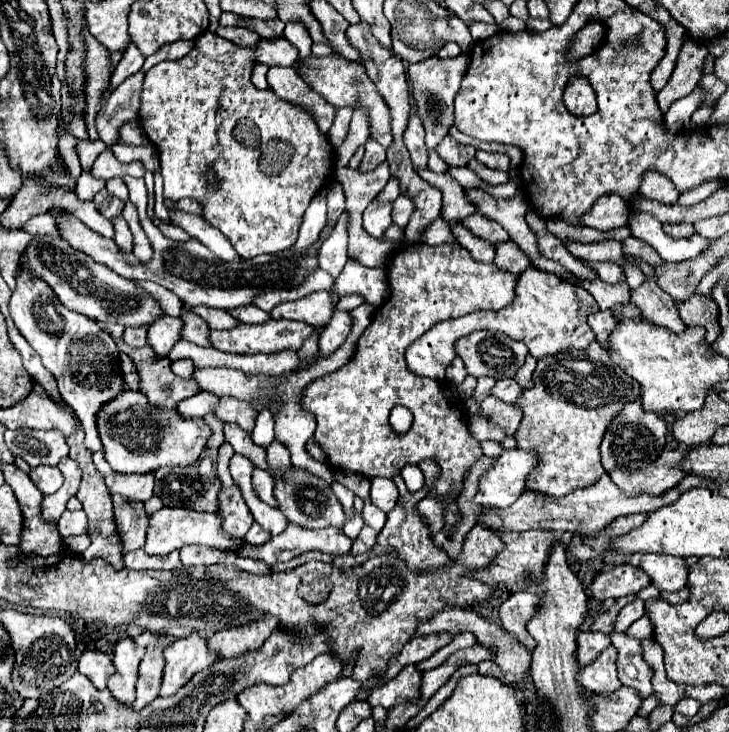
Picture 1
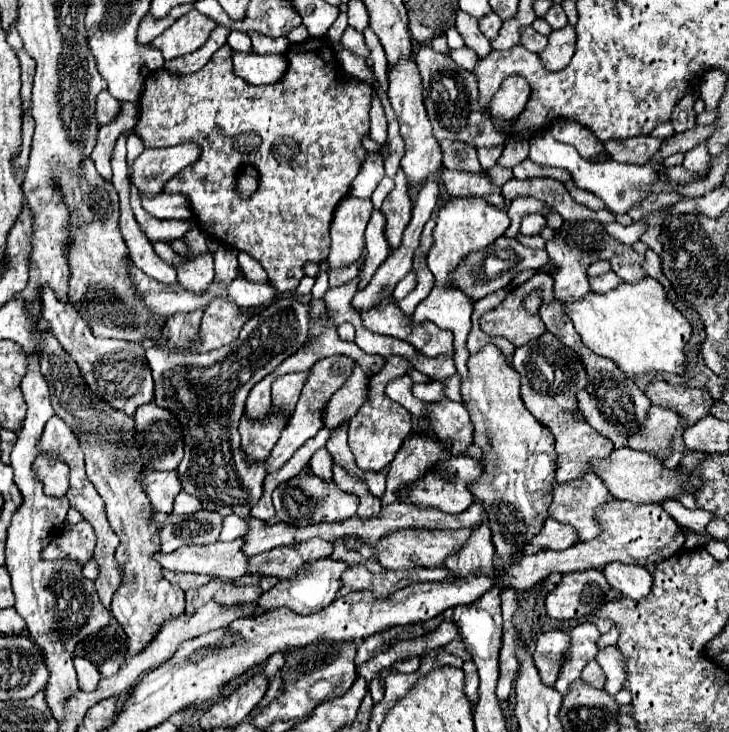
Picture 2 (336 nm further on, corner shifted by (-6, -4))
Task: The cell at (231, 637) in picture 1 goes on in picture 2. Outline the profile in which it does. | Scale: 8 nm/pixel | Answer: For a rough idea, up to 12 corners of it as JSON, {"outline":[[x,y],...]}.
{"outline":[[312,560],[258,600],[262,612],[312,614],[336,600],[342,560]]}

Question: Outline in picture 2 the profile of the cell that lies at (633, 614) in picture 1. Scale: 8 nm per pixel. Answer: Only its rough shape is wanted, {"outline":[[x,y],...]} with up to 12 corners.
{"outline":[[616,646],[604,648],[594,660],[606,674],[604,690],[620,692],[624,664]]}

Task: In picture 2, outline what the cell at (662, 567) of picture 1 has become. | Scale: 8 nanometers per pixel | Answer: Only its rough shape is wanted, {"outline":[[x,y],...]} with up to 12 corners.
{"outline":[[636,564],[602,568],[608,584],[632,600],[648,596],[652,576]]}

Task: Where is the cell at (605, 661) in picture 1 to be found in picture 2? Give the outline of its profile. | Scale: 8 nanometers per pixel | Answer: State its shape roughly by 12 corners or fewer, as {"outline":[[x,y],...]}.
{"outline":[[592,622],[570,628],[570,646],[554,688],[560,694],[598,654]]}

